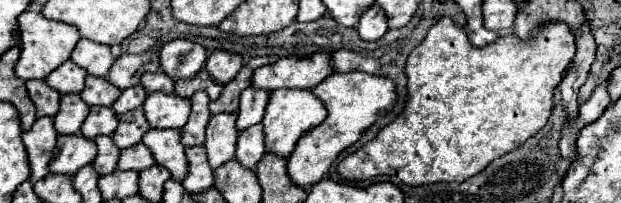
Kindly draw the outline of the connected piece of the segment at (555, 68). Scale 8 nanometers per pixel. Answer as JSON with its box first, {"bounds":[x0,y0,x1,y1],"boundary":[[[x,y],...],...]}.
{"bounds":[336,17,576,185],"boundary":[[[448,17],[440,19],[436,25],[430,27],[430,31],[424,37],[424,41],[408,55],[406,69],[404,69],[406,71],[406,79],[408,79],[408,83],[406,83],[408,99],[406,99],[406,105],[404,105],[402,113],[390,125],[386,125],[384,129],[380,129],[378,135],[372,141],[368,141],[358,151],[350,153],[348,157],[344,157],[338,163],[336,169],[338,169],[340,177],[350,179],[350,181],[364,181],[364,179],[370,179],[370,177],[376,177],[376,175],[394,175],[394,177],[398,177],[406,185],[430,185],[430,183],[438,183],[438,181],[464,181],[464,179],[480,173],[492,159],[502,157],[502,155],[510,153],[512,149],[520,147],[530,135],[538,133],[546,125],[546,121],[550,117],[550,111],[552,111],[554,89],[562,81],[564,71],[568,69],[568,65],[574,59],[574,53],[576,53],[576,41],[574,41],[574,35],[570,33],[570,29],[568,29],[566,23],[552,23],[552,25],[544,25],[544,27],[536,29],[536,37],[532,37],[530,43],[528,41],[520,41],[516,35],[502,35],[498,41],[490,43],[488,47],[478,49],[478,47],[470,45],[470,41],[466,37],[466,31],[462,27],[456,27],[452,23],[452,19],[448,19]]]}

